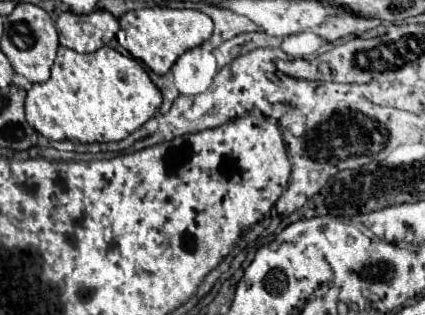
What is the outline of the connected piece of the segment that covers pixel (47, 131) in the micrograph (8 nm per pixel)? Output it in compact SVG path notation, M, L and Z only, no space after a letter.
M61 46L55 64L51 66L51 78L33 84L27 92L25 114L29 126L47 140L77 140L93 144L127 138L155 114L161 102L159 88L151 82L139 60L123 56L109 46L91 54L79 54Z

